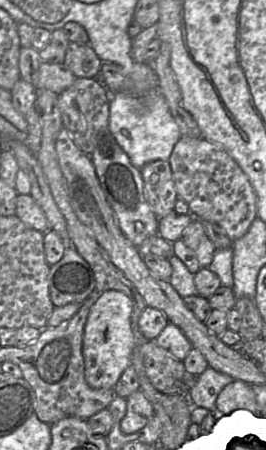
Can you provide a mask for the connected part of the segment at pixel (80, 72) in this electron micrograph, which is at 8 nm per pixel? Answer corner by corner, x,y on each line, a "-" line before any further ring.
68,44
64,64
77,78
99,78
102,63
89,44

